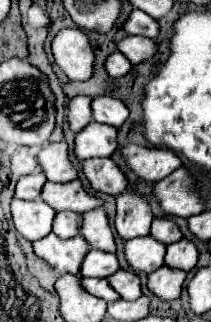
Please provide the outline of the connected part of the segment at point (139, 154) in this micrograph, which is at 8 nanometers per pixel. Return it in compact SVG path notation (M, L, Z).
M127 144L125 148L121 148L121 154L131 164L131 168L145 180L163 180L183 164L181 158L167 148Z

